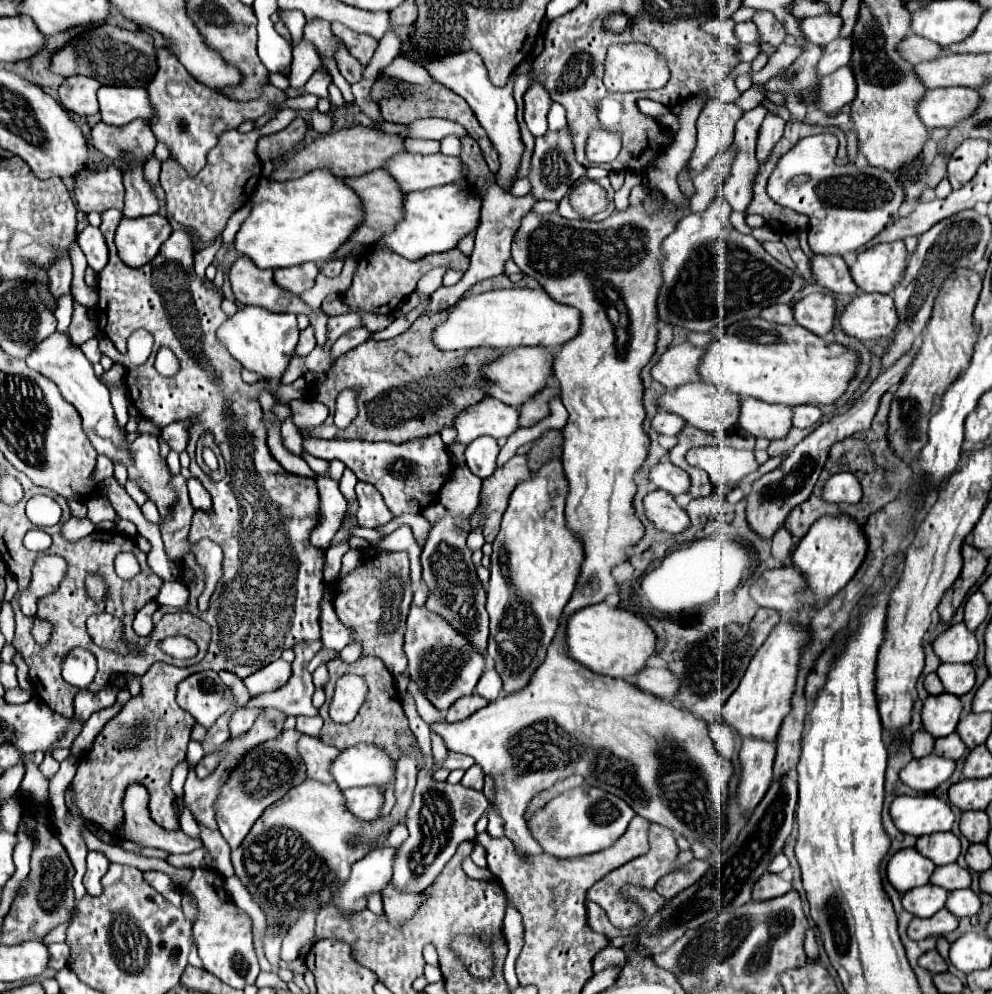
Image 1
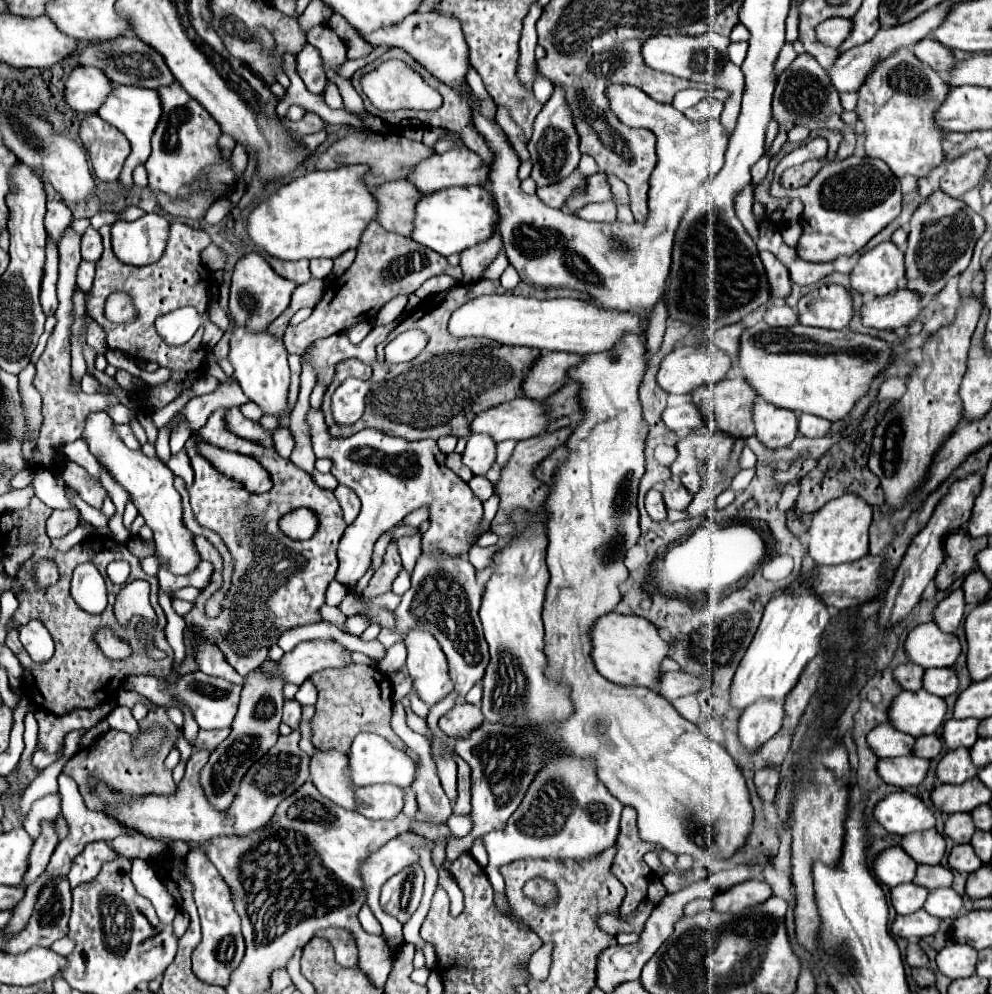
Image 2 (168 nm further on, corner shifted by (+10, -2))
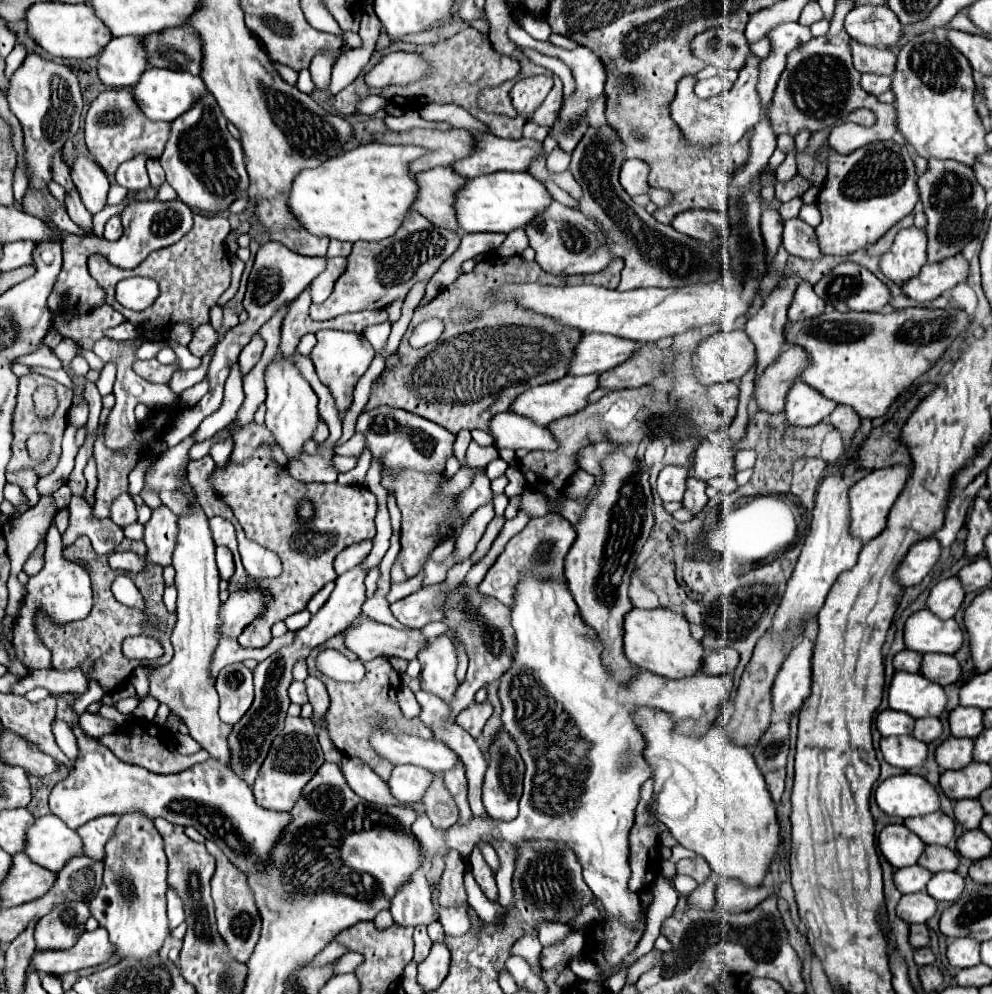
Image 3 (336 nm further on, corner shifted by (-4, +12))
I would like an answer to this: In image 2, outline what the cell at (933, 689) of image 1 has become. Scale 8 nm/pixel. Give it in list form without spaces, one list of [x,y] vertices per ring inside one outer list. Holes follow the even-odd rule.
[[[905,662],[893,670],[893,678],[903,690],[915,692],[923,684],[923,668],[913,662]]]

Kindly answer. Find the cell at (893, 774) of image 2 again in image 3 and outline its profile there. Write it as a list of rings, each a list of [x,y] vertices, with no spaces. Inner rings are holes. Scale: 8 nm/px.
[[[891,736],[881,740],[881,752],[891,766],[901,770],[921,768],[927,760],[927,744],[913,736]]]

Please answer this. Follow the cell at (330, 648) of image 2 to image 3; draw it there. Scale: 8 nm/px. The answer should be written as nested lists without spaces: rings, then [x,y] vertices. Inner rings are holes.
[[[359,614],[355,622],[343,632],[345,646],[359,656],[359,660],[373,660],[381,654],[413,660],[419,648],[427,642],[419,630],[397,630]]]

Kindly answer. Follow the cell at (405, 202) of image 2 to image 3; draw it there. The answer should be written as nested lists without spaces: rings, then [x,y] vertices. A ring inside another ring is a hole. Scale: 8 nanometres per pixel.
[[[431,168],[415,174],[415,182],[419,184],[419,192],[413,210],[425,216],[435,226],[459,232],[453,214],[453,200],[455,192],[463,186],[465,178],[455,176],[451,168]]]

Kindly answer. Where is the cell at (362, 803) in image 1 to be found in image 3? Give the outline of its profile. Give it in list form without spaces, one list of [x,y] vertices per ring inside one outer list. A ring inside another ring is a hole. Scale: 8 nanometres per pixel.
[[[395,766],[387,784],[399,804],[417,804],[431,782],[433,774],[419,766]]]

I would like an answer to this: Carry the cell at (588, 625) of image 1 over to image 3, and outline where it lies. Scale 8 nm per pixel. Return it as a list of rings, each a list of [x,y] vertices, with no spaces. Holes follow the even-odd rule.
[[[633,608],[625,614],[623,622],[623,648],[625,656],[633,666],[641,670],[665,676],[665,678],[687,678],[699,672],[703,660],[703,646],[689,632],[689,622],[669,608],[643,610]]]

